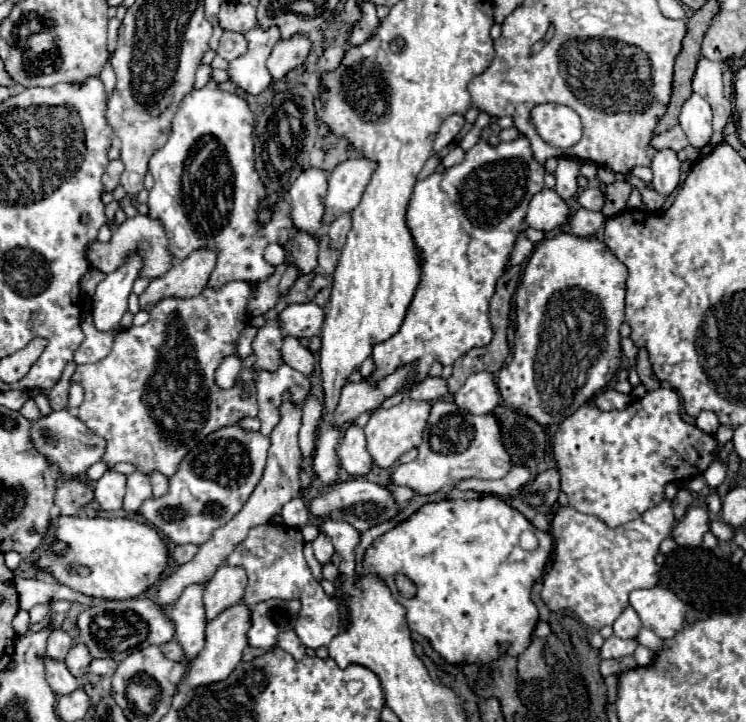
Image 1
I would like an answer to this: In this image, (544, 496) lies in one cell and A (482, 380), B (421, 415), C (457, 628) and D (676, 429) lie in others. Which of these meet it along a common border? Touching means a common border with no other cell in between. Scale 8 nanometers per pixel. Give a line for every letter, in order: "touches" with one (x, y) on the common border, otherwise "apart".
A: apart
B: apart
C: touches (518, 511)
D: touches (560, 479)

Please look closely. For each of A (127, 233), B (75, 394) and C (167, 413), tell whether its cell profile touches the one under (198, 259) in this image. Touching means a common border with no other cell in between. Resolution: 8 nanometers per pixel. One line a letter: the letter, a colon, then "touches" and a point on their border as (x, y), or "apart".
A: touches (164, 273)
B: apart
C: touches (177, 297)

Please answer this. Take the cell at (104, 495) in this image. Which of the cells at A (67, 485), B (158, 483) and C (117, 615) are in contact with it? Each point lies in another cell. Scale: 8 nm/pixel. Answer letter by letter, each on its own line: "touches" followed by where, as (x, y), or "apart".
A: touches (92, 491)
B: apart
C: apart

